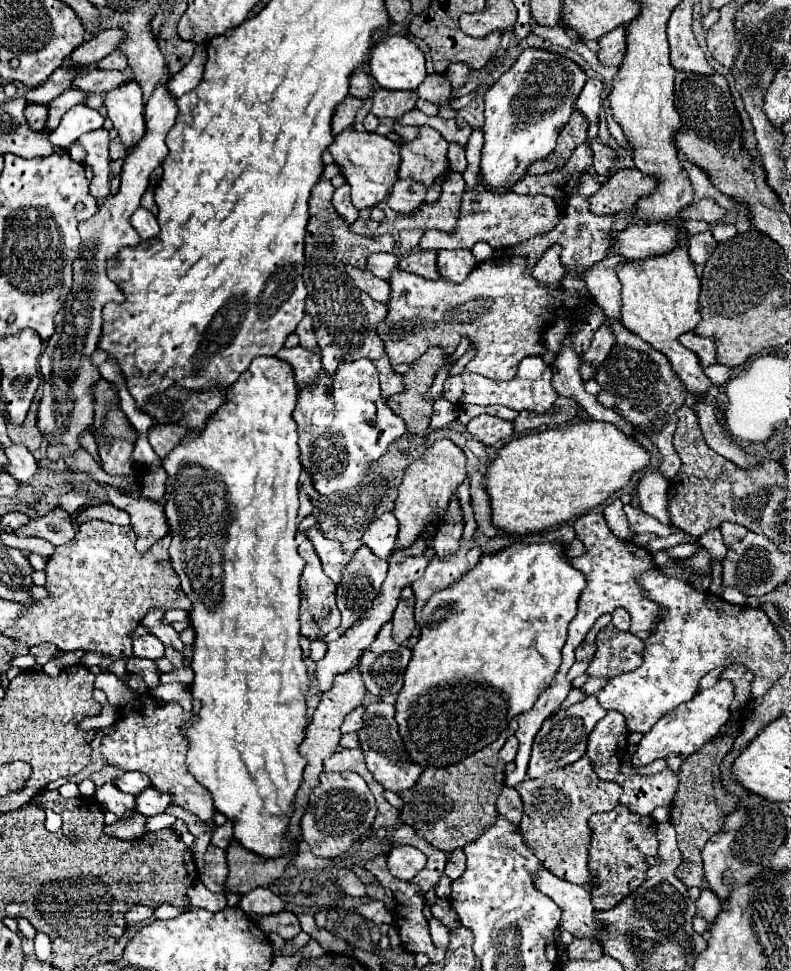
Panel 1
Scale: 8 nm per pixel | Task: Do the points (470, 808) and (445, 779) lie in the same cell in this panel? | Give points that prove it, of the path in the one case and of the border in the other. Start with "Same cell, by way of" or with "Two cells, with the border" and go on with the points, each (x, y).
Same cell, by way of (461, 809), (461, 801)

